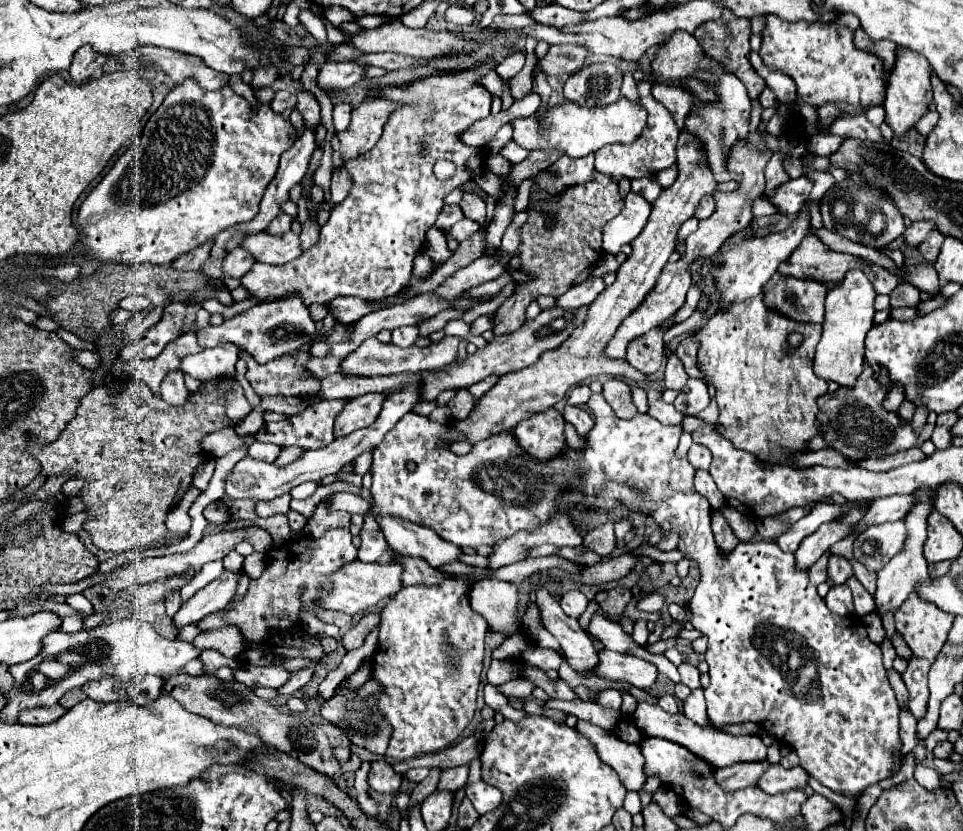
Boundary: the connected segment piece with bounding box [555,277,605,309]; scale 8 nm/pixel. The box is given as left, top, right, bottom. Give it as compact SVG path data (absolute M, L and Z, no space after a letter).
M589 277L587 281L571 287L565 295L561 295L557 299L557 307L567 307L567 309L577 309L577 307L585 307L591 305L593 299L605 289L603 279L601 277Z

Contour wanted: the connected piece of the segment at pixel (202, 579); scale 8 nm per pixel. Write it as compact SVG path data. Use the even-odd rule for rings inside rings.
M222 560L212 561L205 564L191 580L191 583L189 583L189 585L185 585L185 587L181 589L181 601L185 603L187 599L191 599L191 597L193 597L193 595L202 588L202 586L205 586L208 582L220 577L223 571L224 567Z

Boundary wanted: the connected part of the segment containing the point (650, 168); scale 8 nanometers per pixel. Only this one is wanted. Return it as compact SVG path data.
M639 81L637 91L639 91L639 97L641 97L641 103L649 111L649 119L647 119L647 127L645 127L643 135L631 145L613 143L613 145L601 147L597 151L597 157L595 157L595 169L615 177L617 181L621 177L629 177L629 179L651 177L653 173L675 165L677 159L676 147L679 138L679 127L677 127L675 119L671 119L671 113L661 103L655 103L655 99L651 95L651 83L649 81Z

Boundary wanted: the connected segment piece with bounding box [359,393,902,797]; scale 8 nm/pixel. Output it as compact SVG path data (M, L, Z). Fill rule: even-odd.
M593 393L587 407L591 409L593 417L595 417L595 425L593 429L587 433L585 437L585 449L571 449L565 447L565 451L561 451L559 455L555 455L555 459L549 461L539 461L539 459L531 459L531 455L527 455L519 445L519 441L515 439L513 431L505 431L499 435L491 435L491 439L483 439L481 443L475 443L473 449L467 455L455 455L449 449L449 443L443 443L443 439L447 439L449 431L451 431L451 423L437 423L431 421L425 415L413 413L409 411L383 439L383 443L379 443L379 447L373 451L373 485L371 485L371 511L365 515L365 523L361 527L361 547L359 547L359 561L363 563L375 563L383 553L387 553L391 547L383 535L383 531L379 531L379 523L377 523L377 515L395 515L401 519L407 519L411 523L417 525L425 525L429 529L433 529L439 537L459 545L459 547L481 547L481 545L495 545L499 539L507 539L511 535L515 535L517 531L529 531L535 529L539 525L545 523L545 519L549 519L551 515L557 513L557 499L559 495L563 495L565 491L577 491L581 495L581 501L573 507L569 507L569 515L571 515L571 523L575 529L581 527L581 519L583 515L593 515L593 513L601 513L601 511L609 511L611 507L621 507L625 505L629 511L641 511L641 513L649 513L653 517L653 521L661 527L663 535L671 535L677 533L679 535L679 543L677 543L677 551L683 553L683 557L691 559L697 563L699 571L701 571L701 579L699 585L689 601L689 611L691 611L691 623L697 631L701 631L703 635L709 637L709 647L705 653L705 661L709 663L709 675L711 675L711 685L705 689L705 699L707 699L707 715L711 719L711 723L715 727L721 727L725 723L743 723L743 721L755 721L759 725L763 725L765 731L769 731L771 735L777 737L777 741L781 745L789 745L799 753L799 763L801 767L805 767L807 771L811 771L811 775L825 787L829 787L831 791L845 795L845 797L855 797L861 791L865 791L869 785L879 783L881 779L891 775L891 767L893 767L893 755L901 752L901 739L899 736L899 714L900 707L898 705L895 691L889 685L887 679L887 671L883 667L881 661L881 649L869 639L865 623L861 623L859 617L839 617L835 613L829 611L829 607L825 605L825 599L819 597L815 585L809 583L807 579L807 571L799 571L795 567L795 557L793 553L785 553L779 549L779 545L771 543L771 541L749 541L749 543L739 543L731 553L723 553L713 537L711 531L711 505L707 503L707 499L703 499L703 495L699 495L693 487L693 477L695 477L695 469L691 467L691 463L687 459L677 459L675 457L675 449L679 443L679 437L683 433L681 425L663 425L657 419L653 419L649 413L637 413L633 419L619 419L613 409L609 407L609 403L605 401L605 397L601 393ZM409 461L417 463L417 469L413 473L409 473L405 469L405 465Z

